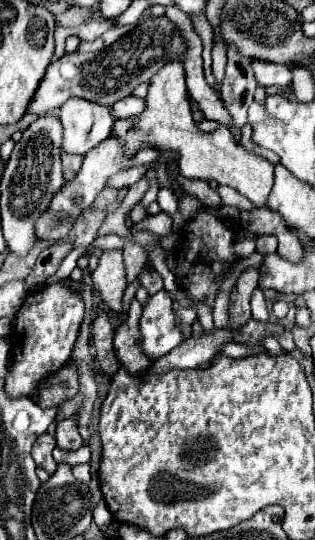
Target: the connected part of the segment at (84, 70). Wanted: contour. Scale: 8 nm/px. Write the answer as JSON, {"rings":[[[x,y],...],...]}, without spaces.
{"rings":[[[148,17],[140,21],[128,35],[120,37],[104,51],[92,55],[84,55],[76,51],[64,55],[62,59],[52,61],[34,97],[30,99],[26,113],[44,115],[44,113],[58,111],[70,97],[82,97],[112,107],[116,101],[130,97],[136,85],[148,83],[164,63],[168,63],[170,59],[180,61],[182,53],[184,53],[184,43],[178,31],[172,27],[172,23],[166,17]]]}

